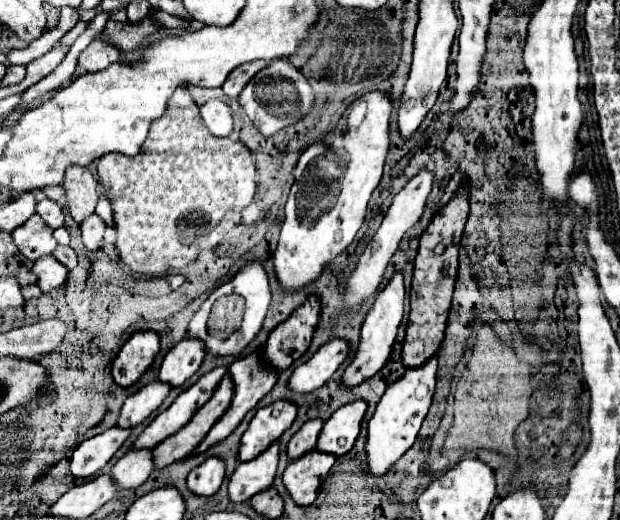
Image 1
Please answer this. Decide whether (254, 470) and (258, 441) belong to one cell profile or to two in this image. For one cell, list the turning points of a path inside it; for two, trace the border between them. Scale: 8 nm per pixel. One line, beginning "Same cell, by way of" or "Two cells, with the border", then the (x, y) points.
Two cells, with the border (240, 463), (249, 462), (250, 460), (254, 460), (254, 458), (261, 456), (262, 452), (265, 452), (272, 444), (274, 444), (274, 442), (278, 441)

